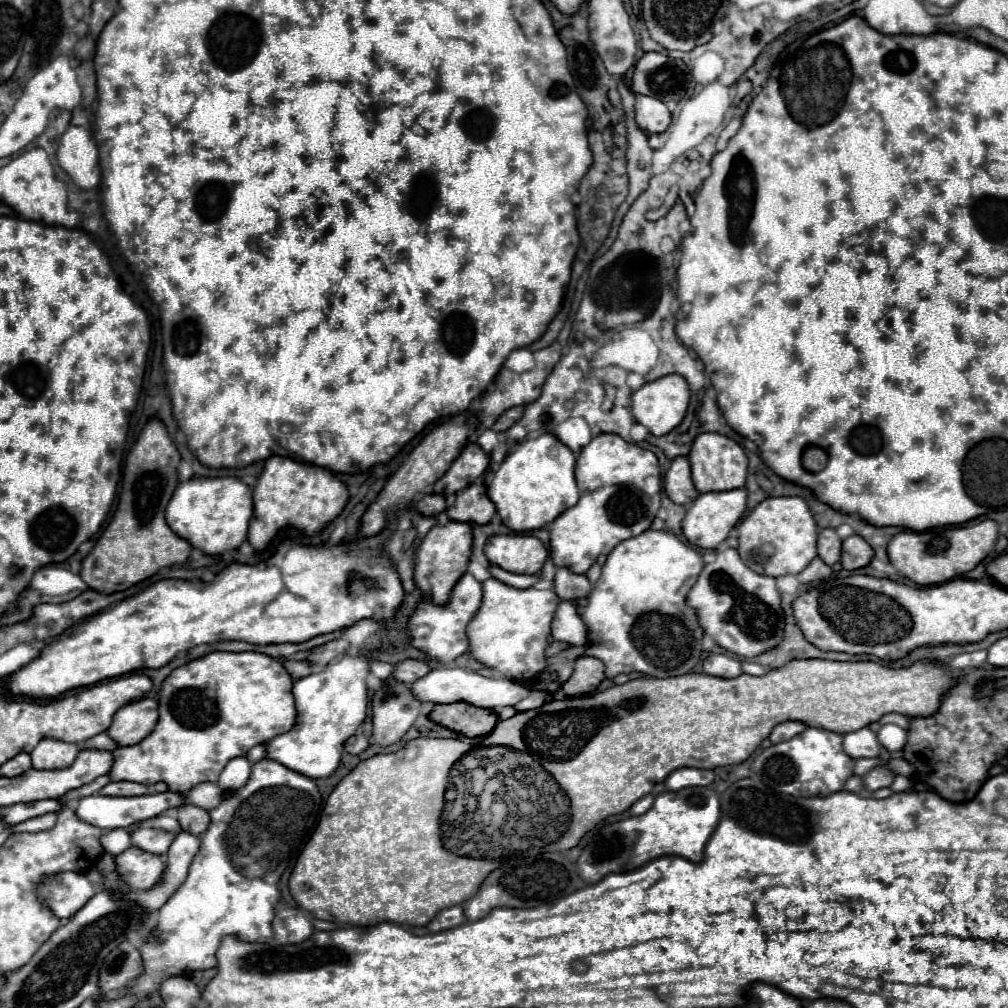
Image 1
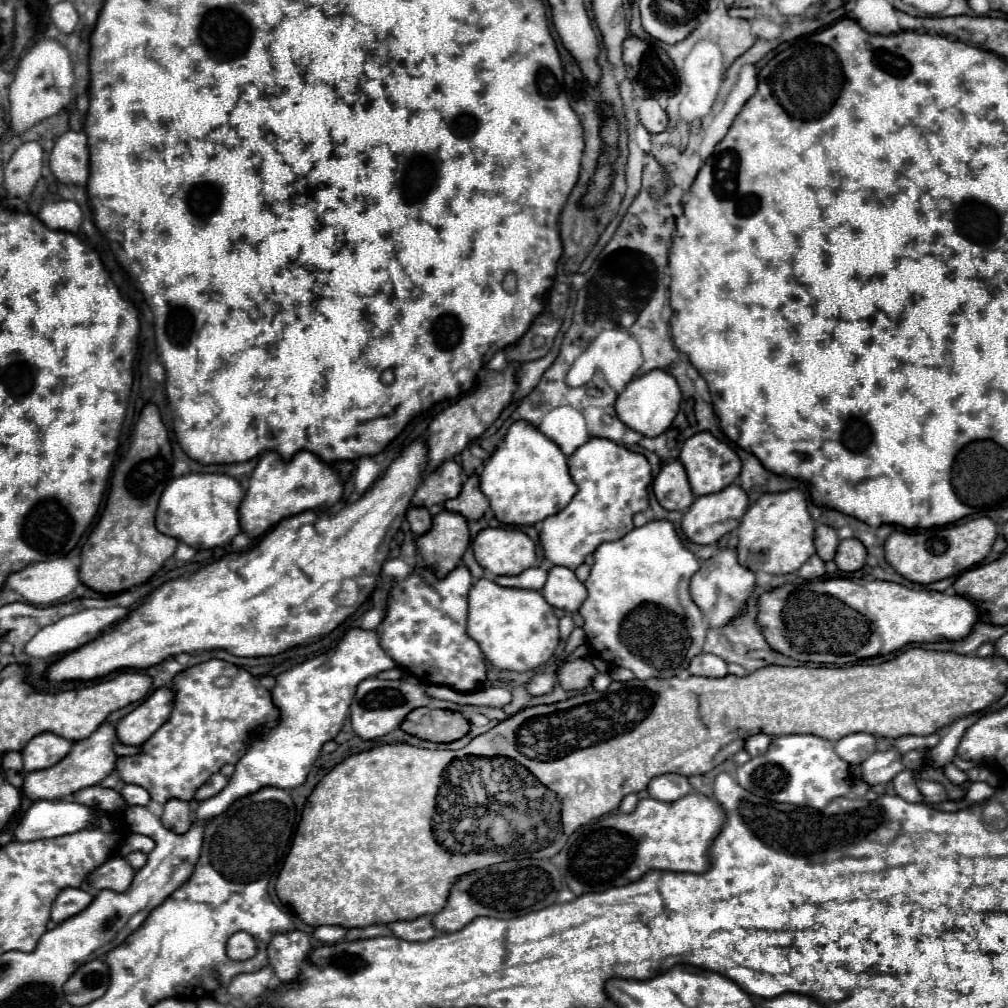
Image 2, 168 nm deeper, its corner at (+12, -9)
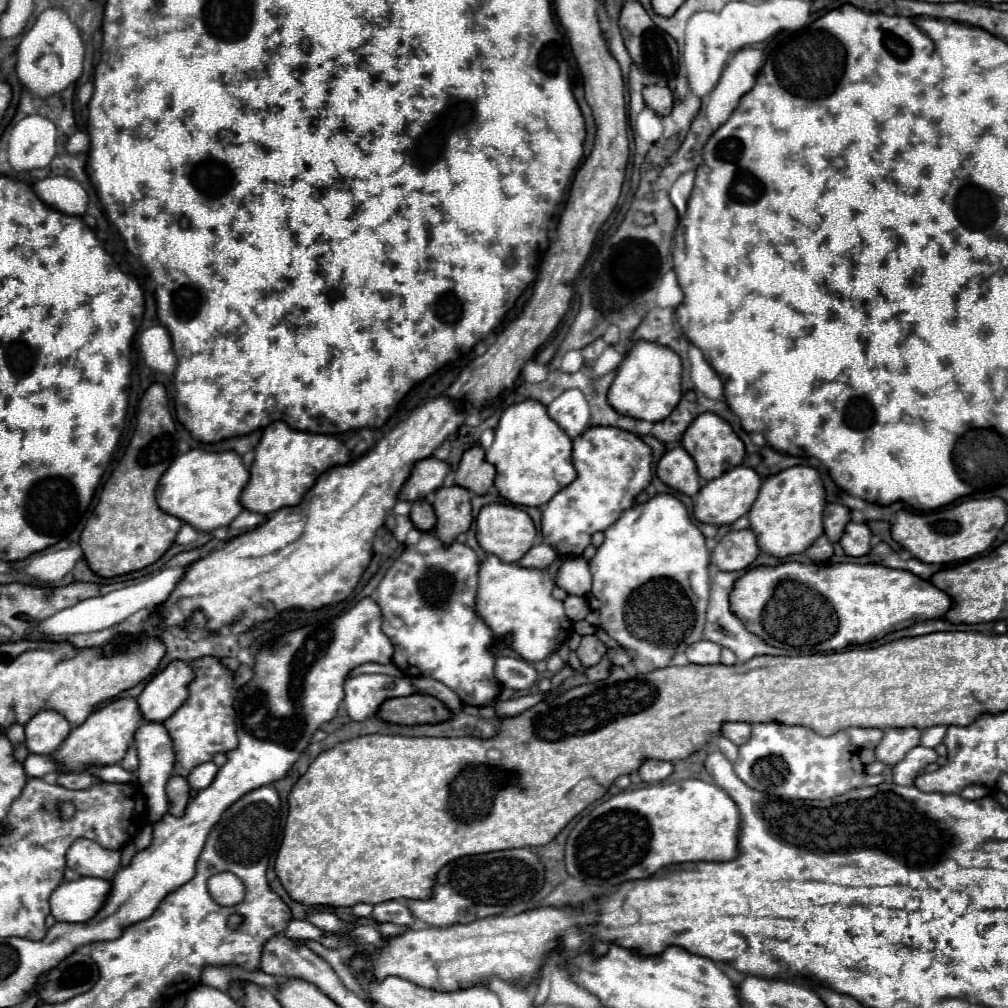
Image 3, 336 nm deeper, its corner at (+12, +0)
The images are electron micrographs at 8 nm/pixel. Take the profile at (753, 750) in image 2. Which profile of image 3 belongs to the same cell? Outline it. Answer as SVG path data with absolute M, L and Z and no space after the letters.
M725 722L721 726L721 736L725 736L727 740L731 740L737 746L741 742L747 742L749 734L751 734L751 724L747 722Z

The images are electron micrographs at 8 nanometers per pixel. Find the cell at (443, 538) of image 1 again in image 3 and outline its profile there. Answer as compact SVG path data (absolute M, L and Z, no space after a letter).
M457 484L441 486L435 492L435 534L445 542L453 542L461 532L467 532L471 526L471 492Z

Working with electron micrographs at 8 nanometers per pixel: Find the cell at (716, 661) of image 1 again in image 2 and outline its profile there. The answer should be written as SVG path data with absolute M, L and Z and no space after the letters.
M701 653L693 657L693 663L689 665L691 675L699 677L725 677L727 675L727 663L717 655Z

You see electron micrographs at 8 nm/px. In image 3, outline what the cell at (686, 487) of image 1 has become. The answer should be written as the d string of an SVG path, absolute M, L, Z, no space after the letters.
M683 446L667 450L661 456L661 460L657 462L657 476L665 484L669 484L671 488L675 488L687 496L695 496L701 488L701 478L697 474L697 466Z

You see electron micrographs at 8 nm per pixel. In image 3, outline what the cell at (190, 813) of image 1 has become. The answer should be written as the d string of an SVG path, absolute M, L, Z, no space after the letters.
M171 776L167 782L167 798L169 798L169 814L181 816L189 802L189 784L183 776Z

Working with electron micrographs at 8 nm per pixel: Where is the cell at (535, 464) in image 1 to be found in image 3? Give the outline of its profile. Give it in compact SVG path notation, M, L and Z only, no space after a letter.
M521 400L503 410L495 428L495 442L485 458L497 468L495 486L503 498L521 506L543 506L577 478L571 450L571 438L549 418L547 408L539 400Z

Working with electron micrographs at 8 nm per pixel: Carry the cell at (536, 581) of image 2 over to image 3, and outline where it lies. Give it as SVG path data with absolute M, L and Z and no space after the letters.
M541 542L541 544L533 546L519 562L521 562L521 566L545 566L547 568L547 566L553 564L555 558L557 558L555 548L545 544L545 542Z

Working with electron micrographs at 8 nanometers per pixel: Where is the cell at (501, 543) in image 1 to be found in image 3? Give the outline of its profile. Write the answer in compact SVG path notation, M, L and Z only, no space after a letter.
M493 502L481 508L477 516L477 540L481 548L489 554L497 554L499 558L505 558L505 562L519 562L521 556L533 546L535 540L535 524L529 518L525 510L513 504L503 504L503 502Z

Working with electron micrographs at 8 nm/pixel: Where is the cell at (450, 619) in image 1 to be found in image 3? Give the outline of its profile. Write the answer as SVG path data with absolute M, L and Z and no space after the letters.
M425 532L417 544L407 546L401 556L387 568L381 584L375 590L377 604L383 612L383 632L395 646L393 664L407 676L429 676L443 682L461 698L465 706L493 704L503 688L493 672L493 632L475 610L477 572L477 554L465 542L455 540L447 546L433 532Z

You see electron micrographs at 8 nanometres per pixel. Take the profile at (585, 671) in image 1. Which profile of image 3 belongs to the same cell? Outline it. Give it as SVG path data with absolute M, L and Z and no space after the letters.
M595 634L581 638L581 644L577 648L577 656L583 666L597 664L605 654L607 654L607 646Z

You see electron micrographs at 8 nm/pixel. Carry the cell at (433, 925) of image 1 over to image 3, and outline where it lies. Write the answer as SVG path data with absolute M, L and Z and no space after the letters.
M387 900L373 906L373 912L369 916L375 922L393 922L401 926L411 926L415 918L409 914L409 908L401 900Z

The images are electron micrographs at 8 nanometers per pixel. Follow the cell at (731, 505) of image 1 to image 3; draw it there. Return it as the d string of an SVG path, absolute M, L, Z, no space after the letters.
M735 466L733 470L725 472L721 478L715 478L713 482L707 482L697 498L695 498L695 508L693 508L693 516L699 520L699 522L707 522L707 524L713 524L713 526L721 526L721 524L733 524L737 518L745 516L755 498L757 498L757 492L759 492L759 486L761 486L761 476L749 468L749 466Z

